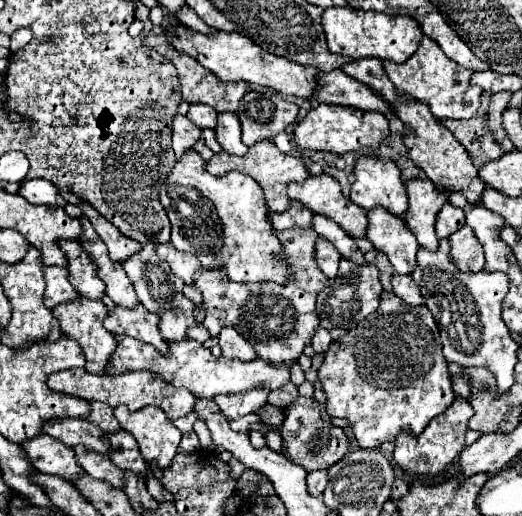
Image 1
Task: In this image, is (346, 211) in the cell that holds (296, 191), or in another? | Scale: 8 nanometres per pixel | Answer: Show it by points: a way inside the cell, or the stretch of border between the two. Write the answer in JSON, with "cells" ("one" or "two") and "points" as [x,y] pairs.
{"cells":"one","points":[[321,208]]}

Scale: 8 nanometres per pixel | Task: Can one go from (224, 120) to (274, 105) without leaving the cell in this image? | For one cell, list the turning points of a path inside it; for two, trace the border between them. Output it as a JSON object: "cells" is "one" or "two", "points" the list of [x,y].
{"cells":"two","points":[[237,113],[238,118],[241,122],[242,142],[247,147],[249,147]]}

